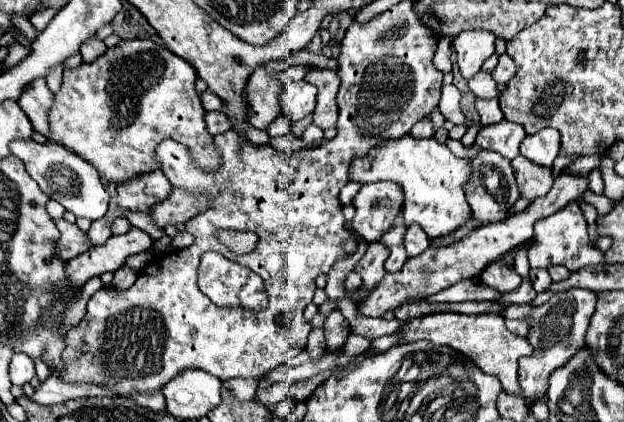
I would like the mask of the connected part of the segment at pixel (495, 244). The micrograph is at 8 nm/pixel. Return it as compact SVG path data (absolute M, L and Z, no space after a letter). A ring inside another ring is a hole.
M561 174L555 180L555 184L547 196L535 198L523 212L505 218L505 222L481 226L479 230L471 232L467 238L463 238L461 242L457 242L449 248L441 248L441 250L427 248L423 254L409 258L397 274L385 274L385 278L381 280L377 290L363 304L359 304L359 312L365 316L381 316L387 310L395 310L397 306L405 304L407 300L423 300L423 298L427 298L427 296L431 296L431 294L435 294L447 286L453 286L465 278L477 278L485 266L489 266L491 262L501 258L507 250L523 244L525 240L531 240L533 238L533 224L537 220L561 210L567 202L579 200L579 196L587 188L587 184L589 184L587 176Z

